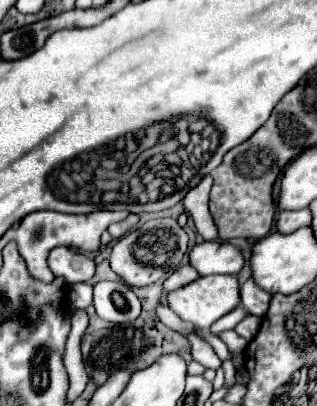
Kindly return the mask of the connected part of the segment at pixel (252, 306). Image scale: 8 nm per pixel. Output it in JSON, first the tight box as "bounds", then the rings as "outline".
{"bounds":[242,278,272,318],"outline":[[[248,278],[248,282],[242,284],[242,306],[250,314],[262,318],[268,312],[270,298],[272,298],[272,294],[264,292],[262,288],[258,288],[258,284],[254,282],[254,278]]]}

